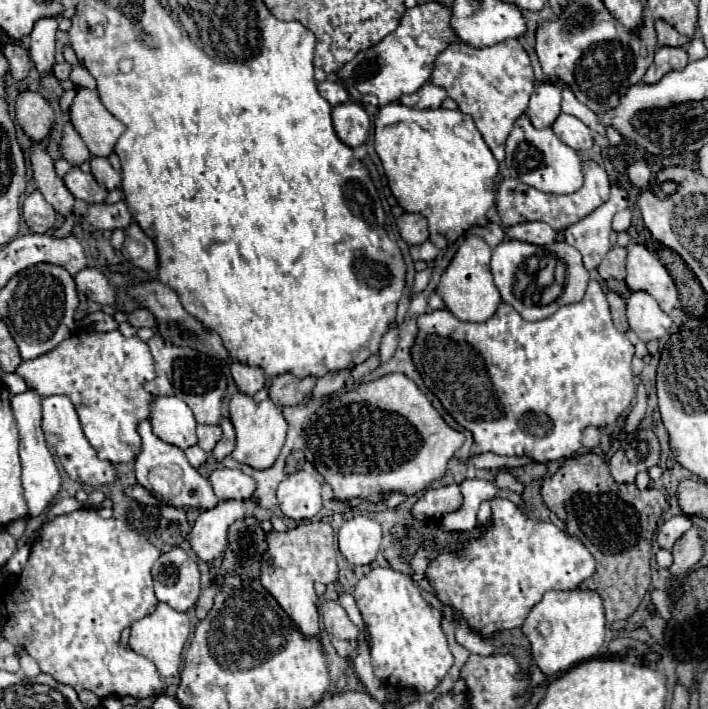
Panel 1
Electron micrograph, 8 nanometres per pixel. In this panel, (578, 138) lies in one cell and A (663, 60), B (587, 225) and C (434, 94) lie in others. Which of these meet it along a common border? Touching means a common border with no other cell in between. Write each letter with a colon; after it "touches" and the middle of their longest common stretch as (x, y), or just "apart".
A: apart
B: apart
C: apart

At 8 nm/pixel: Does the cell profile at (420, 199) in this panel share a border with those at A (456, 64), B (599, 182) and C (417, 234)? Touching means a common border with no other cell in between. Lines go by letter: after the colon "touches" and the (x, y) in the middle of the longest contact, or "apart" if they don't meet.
A: touches (480, 133)
B: touches (495, 197)
C: touches (423, 216)

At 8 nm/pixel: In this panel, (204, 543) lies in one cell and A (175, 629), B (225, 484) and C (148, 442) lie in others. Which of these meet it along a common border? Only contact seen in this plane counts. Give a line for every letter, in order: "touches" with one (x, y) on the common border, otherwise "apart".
A: apart
B: touches (237, 500)
C: touches (211, 507)

